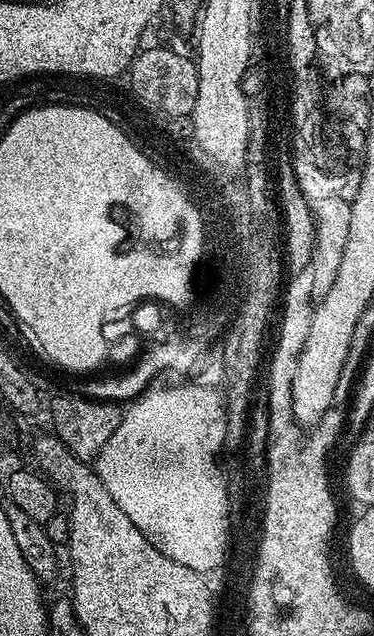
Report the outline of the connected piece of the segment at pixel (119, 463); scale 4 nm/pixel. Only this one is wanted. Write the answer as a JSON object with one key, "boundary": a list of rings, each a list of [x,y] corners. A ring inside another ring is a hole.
{"boundary":[[[182,382],[174,388],[155,388],[139,395],[123,409],[118,430],[110,434],[110,442],[106,442],[95,458],[94,471],[118,510],[142,530],[159,552],[194,570],[211,571],[224,550],[224,492],[213,472],[212,460],[224,428],[220,403],[216,396],[200,388],[185,388]]]}

